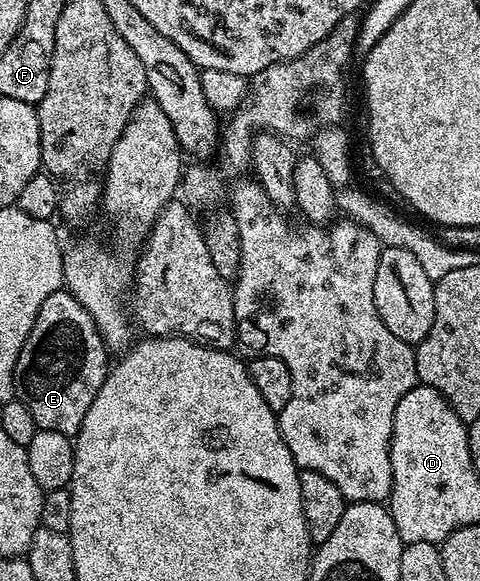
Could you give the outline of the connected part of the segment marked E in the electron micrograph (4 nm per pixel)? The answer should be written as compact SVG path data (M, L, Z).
M62 288L47 296L47 300L33 318L33 327L23 348L17 353L16 397L23 404L27 404L27 408L31 408L31 416L35 416L38 430L63 432L75 436L99 388L103 388L103 380L108 376L110 369L111 354L105 349L105 341L101 339L95 320L91 320L87 308L83 308L83 304L79 304L79 300L75 300L73 294Z

